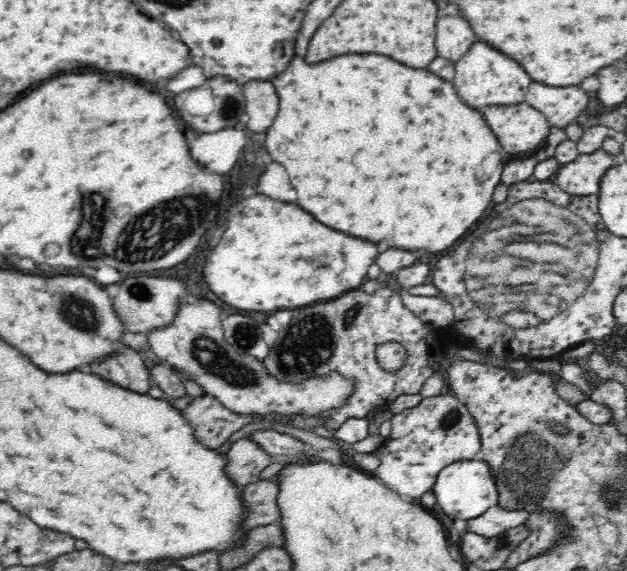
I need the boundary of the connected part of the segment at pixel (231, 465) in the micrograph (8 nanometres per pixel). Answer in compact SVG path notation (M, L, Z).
M246 438L231 444L225 459L224 472L239 487L258 482L260 471L275 461L256 442Z

